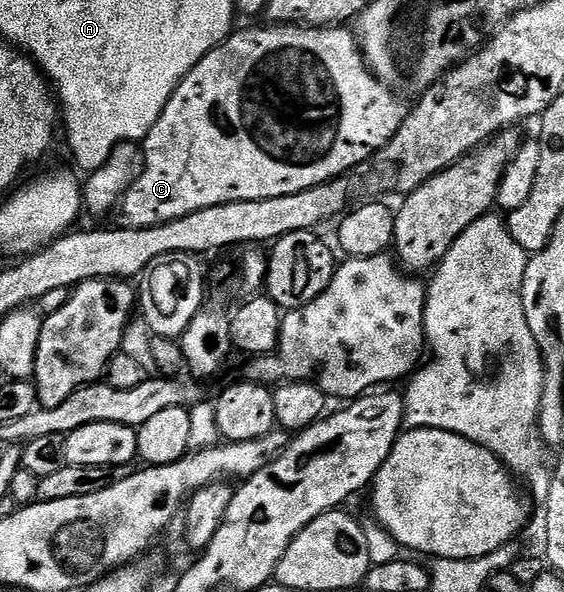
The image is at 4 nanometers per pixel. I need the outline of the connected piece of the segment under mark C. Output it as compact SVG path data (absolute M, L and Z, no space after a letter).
M270 23L268 27L245 28L242 32L234 31L220 46L211 49L179 82L163 114L159 114L159 122L155 122L153 129L145 135L143 141L145 161L143 159L140 161L139 171L134 176L133 183L120 199L120 223L124 227L154 228L183 218L195 210L203 210L207 206L219 206L227 202L255 202L299 194L308 188L344 177L349 174L345 172L359 167L368 156L369 159L376 157L377 153L395 138L399 126L407 115L407 104L404 104L406 101L369 71L365 57L359 51L357 37L350 29L348 32L348 27L274 23Z

